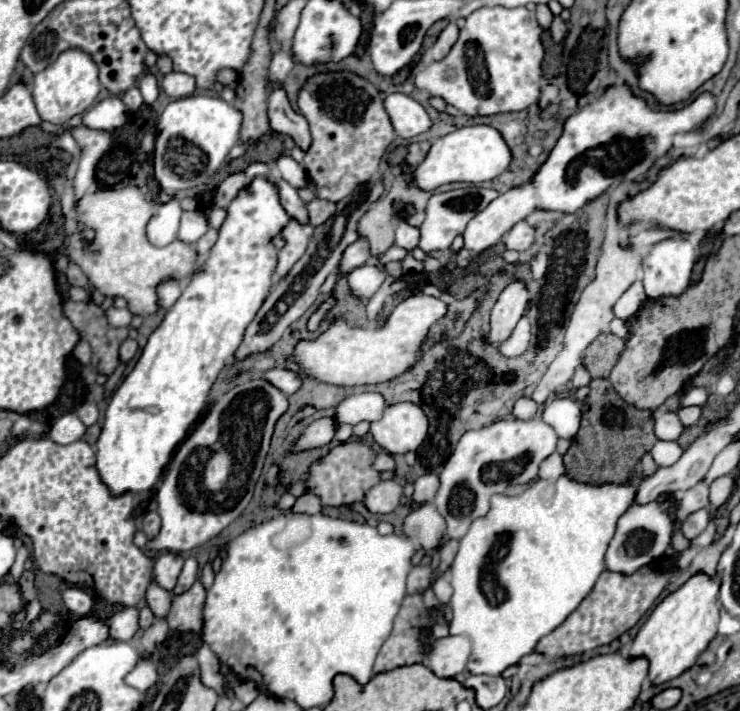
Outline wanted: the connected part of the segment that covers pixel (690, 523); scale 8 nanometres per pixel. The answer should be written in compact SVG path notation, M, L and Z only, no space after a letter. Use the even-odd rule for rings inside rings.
M698 510L698 512L690 514L690 516L682 522L682 532L684 532L684 536L686 536L688 540L692 540L692 538L696 538L698 534L702 534L702 532L706 530L708 522L710 522L710 512L708 512L708 510Z

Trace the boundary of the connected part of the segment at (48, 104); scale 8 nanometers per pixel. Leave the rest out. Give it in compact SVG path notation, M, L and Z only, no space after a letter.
M66 50L64 54L58 56L58 60L52 66L36 74L32 82L32 98L40 118L58 126L66 124L72 116L86 112L94 104L100 90L102 86L98 82L96 64L82 50Z

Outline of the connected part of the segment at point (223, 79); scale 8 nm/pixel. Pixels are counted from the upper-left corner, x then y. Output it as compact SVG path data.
M222 70L222 72L218 72L218 82L224 86L230 86L230 88L236 88L238 76L240 76L238 70Z

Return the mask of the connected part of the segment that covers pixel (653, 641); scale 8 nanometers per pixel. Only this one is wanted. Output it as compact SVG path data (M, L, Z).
M692 576L680 590L666 596L638 630L630 648L630 658L646 658L650 662L648 678L652 680L652 684L664 684L690 670L698 656L706 650L710 640L716 636L720 618L720 604L716 602L718 588L720 580L716 576Z

